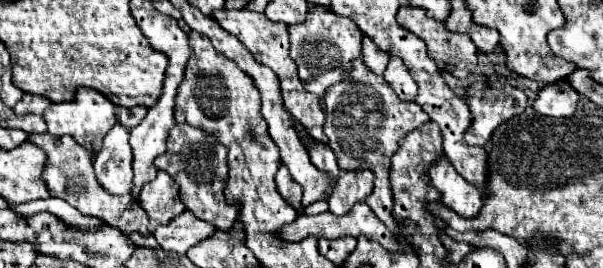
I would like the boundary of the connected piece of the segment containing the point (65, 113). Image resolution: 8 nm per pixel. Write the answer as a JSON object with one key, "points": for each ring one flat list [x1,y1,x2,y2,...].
{"points":[[80,89,80,93,76,93,76,101,72,101,72,103,52,103,44,111,44,121,48,125,48,133,50,135,54,135,54,137,70,135,84,149,88,149,92,153,100,153,102,139,106,137,106,133,114,125,122,125,126,129,136,127,136,123,140,123,142,117,144,117,144,109,146,107,142,107,142,105,136,105,136,107,120,107,120,105,114,105,108,97,104,97,102,93,98,93,94,89]]}

